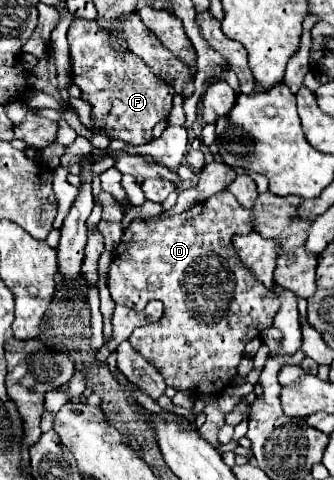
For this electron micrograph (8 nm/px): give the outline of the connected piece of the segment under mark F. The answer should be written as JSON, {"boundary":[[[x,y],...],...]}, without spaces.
{"boundary":[[[76,18],[68,30],[68,44],[70,44],[70,60],[72,60],[72,82],[80,88],[82,100],[86,100],[92,106],[92,118],[94,118],[94,130],[106,132],[110,140],[124,140],[128,144],[146,144],[152,140],[152,128],[166,120],[172,108],[174,90],[160,78],[156,78],[150,68],[132,52],[124,50],[118,52],[110,44],[110,34],[106,30],[100,30],[96,20],[88,22],[82,18]]]}

